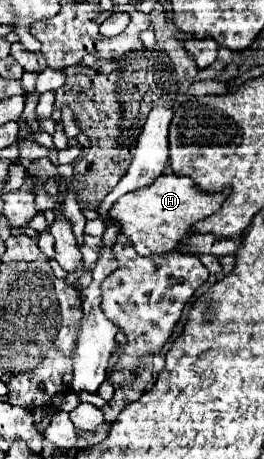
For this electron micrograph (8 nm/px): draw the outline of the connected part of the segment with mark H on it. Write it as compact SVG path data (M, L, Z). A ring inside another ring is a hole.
M161 175L151 187L123 195L113 205L111 217L119 221L121 233L131 239L131 245L139 255L175 253L181 241L191 235L191 227L197 221L213 215L229 193L229 189L223 189L223 193L207 193L197 189L197 185L189 177Z

